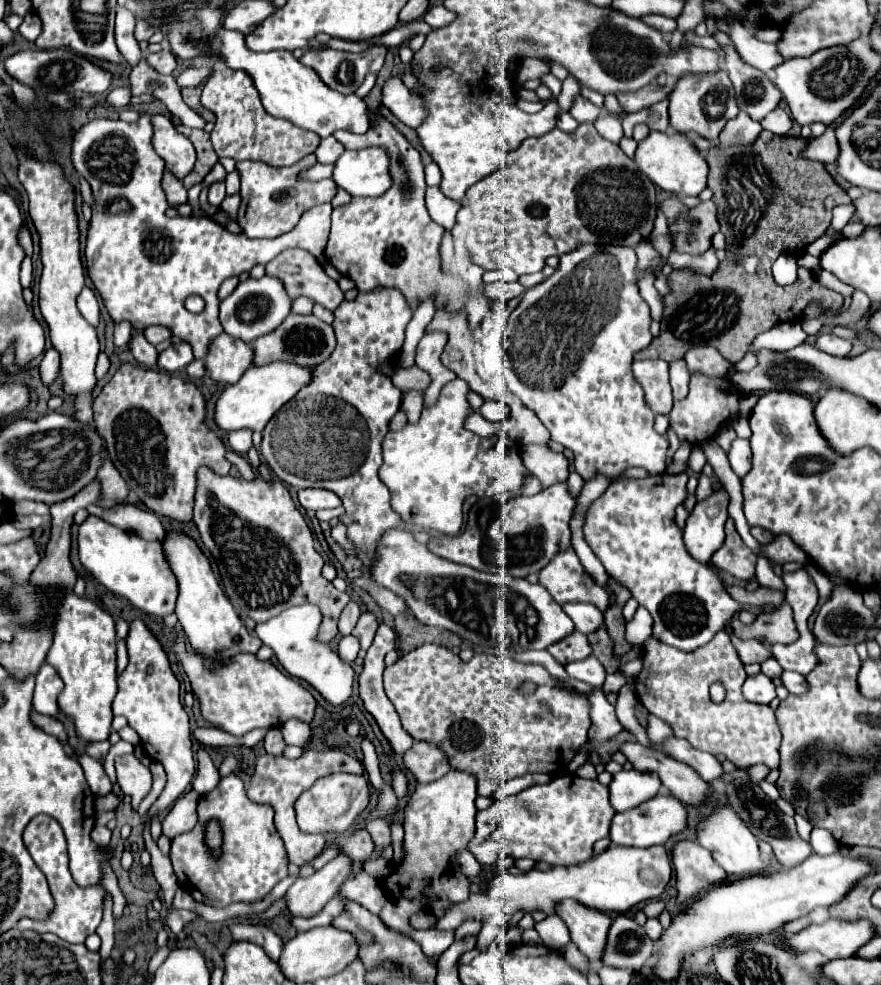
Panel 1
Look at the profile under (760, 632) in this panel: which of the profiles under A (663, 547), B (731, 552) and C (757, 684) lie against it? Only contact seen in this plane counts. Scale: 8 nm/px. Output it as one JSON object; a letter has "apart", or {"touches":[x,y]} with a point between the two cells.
{"A":{"touches":[764,613]},"B":"apart","C":"apart"}

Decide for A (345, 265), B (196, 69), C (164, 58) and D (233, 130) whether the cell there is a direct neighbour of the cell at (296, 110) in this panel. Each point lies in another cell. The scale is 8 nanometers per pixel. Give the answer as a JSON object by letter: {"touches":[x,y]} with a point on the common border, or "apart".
{"A":{"touches":[355,131]},"B":{"touches":[211,56]},"C":{"touches":[172,51]},"D":{"touches":[263,105]}}

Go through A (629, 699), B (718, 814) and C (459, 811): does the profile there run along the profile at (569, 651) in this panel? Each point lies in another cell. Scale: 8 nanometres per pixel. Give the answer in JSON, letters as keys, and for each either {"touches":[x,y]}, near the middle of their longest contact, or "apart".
{"A":"apart","B":"apart","C":"apart"}

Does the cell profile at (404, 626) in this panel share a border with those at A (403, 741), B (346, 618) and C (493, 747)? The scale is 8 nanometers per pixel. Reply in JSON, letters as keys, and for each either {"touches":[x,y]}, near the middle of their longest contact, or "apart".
{"A":{"touches":[396,637]},"B":"apart","C":{"touches":[428,643]}}

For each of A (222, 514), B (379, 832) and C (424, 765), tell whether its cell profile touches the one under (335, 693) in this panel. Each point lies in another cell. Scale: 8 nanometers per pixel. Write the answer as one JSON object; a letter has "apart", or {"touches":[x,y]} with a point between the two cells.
{"A":{"touches":[302,604]},"B":"apart","C":"apart"}

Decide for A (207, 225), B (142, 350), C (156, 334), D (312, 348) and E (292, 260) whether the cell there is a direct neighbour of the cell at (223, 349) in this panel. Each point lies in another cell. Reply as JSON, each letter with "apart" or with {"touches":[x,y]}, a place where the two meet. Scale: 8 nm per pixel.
{"A":{"touches":[209,343]},"B":"apart","C":"apart","D":{"touches":[252,354]},"E":"apart"}

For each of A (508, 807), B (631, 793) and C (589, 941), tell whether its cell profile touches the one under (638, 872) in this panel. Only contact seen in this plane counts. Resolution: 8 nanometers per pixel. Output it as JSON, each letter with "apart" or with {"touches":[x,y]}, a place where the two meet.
{"A":{"touches":[573,864]},"B":"apart","C":{"touches":[580,902]}}

